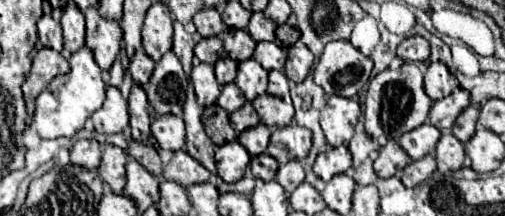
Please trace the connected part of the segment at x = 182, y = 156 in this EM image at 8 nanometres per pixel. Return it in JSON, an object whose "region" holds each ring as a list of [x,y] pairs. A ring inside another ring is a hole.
{"region":[[[178,150],[174,152],[172,160],[164,166],[164,178],[188,188],[192,184],[208,182],[210,172],[200,162],[196,162],[190,154],[186,154],[184,150]]]}

